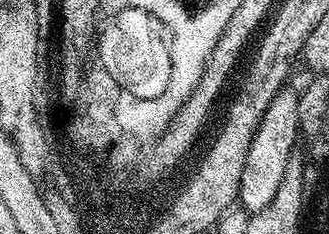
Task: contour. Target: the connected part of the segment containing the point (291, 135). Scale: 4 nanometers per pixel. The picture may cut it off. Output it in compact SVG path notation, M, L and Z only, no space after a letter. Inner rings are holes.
M278 89L277 94L267 104L260 129L256 131L251 140L238 188L239 206L242 206L245 212L249 214L259 212L263 208L267 208L267 204L271 204L271 199L275 196L280 181L283 180L283 171L287 168L287 160L291 158L298 147L296 144L301 129L299 128L299 100L297 95L296 89Z

